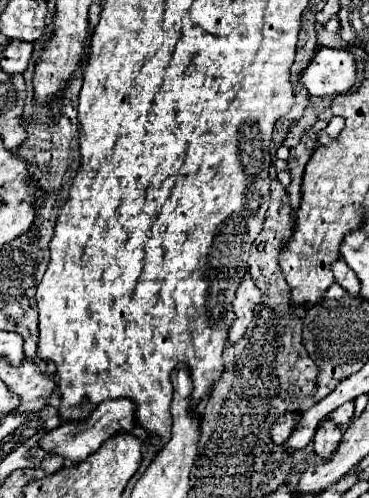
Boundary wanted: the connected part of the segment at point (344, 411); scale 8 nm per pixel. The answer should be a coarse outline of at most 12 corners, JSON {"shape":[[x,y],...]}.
{"shape":[[345,402],[333,414],[339,426],[349,424],[353,420],[353,402]]}

